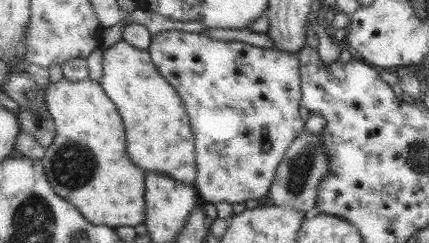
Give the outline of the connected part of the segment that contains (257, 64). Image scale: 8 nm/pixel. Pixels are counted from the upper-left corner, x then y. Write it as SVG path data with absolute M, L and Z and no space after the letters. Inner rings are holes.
M175 30L154 34L148 51L155 66L182 96L191 117L198 162L196 188L202 204L246 203L248 199L262 201L268 197L280 163L304 129L305 120L300 114L303 101L300 53Z

